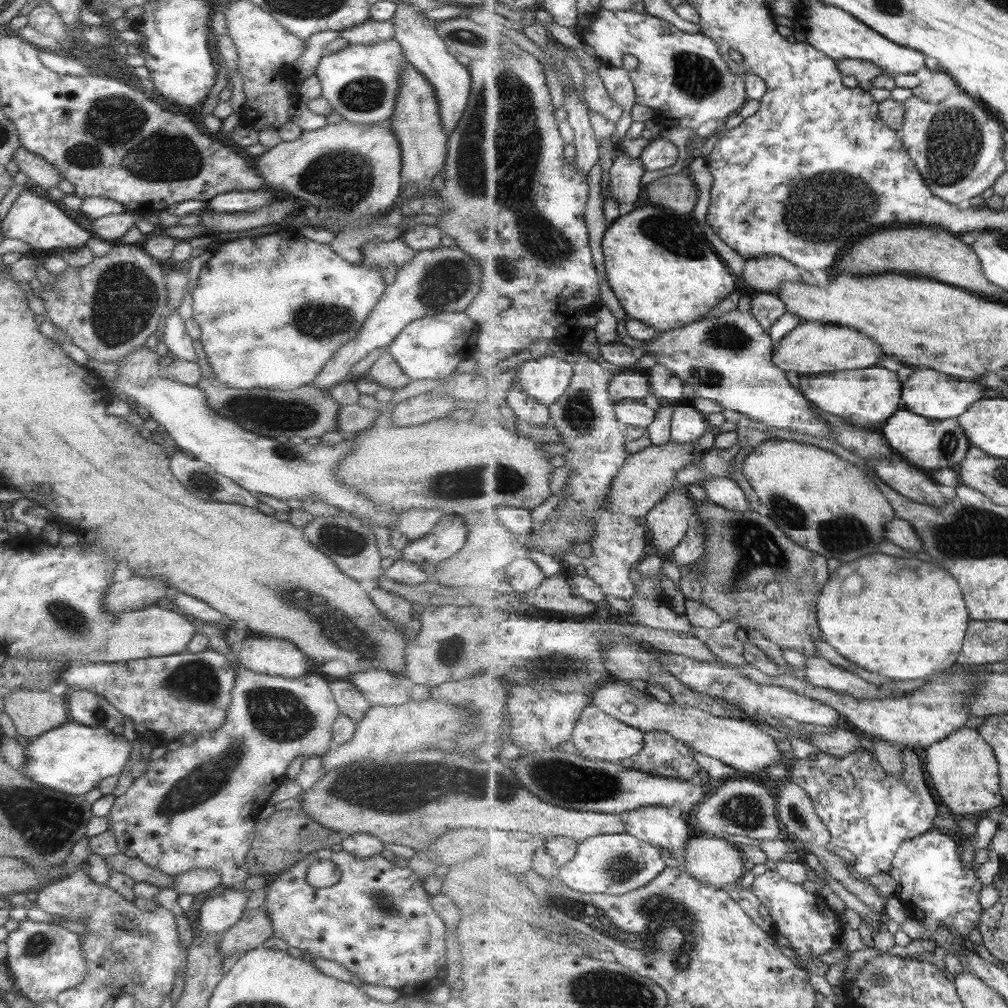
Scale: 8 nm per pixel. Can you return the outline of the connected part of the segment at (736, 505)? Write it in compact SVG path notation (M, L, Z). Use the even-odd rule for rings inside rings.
M710 476L699 484L711 502L737 512L751 510L751 502L735 479L727 476Z

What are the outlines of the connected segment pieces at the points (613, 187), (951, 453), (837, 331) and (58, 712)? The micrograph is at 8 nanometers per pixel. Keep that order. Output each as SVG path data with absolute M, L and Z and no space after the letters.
M617 149L617 154L613 159L614 163L612 164L612 167L610 168L609 175L610 175L610 193L611 198L613 200L620 202L620 205L628 204L628 206L631 208L637 208L632 207L632 204L635 204L637 200L639 200L639 196L641 196L641 192L643 192L643 185L641 185L641 178L643 178L643 174L646 171L643 167L643 161L641 161L641 158L633 158L633 156L629 156L629 154L625 154L625 152L622 152L621 149Z
M911 409L898 410L884 426L883 436L901 458L922 470L959 469L972 444L958 419L931 420Z
M806 321L781 340L772 360L785 372L796 372L801 376L881 366L879 359L883 355L887 356L883 347L856 328Z
M19 689L3 697L3 711L13 723L16 734L26 739L35 738L43 732L67 722L67 708L63 696L53 696L49 691Z

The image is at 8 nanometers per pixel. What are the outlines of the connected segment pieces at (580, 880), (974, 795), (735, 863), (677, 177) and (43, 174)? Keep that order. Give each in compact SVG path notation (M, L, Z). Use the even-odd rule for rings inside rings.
M627 832L603 834L584 840L569 864L560 865L559 880L582 893L620 895L653 882L666 864L660 848Z
M963 727L945 740L932 744L925 755L925 768L942 802L955 817L987 812L1004 805L1000 764L994 748L977 728Z
M692 836L686 844L684 868L704 885L714 889L736 884L746 873L745 854L726 839Z
M686 172L657 178L645 186L654 205L661 204L679 215L693 214L699 190Z
M21 146L11 155L10 160L26 176L28 184L34 184L46 191L57 187L57 183L62 179L57 168L53 168L51 164L47 164L42 158L31 154L31 152L27 152Z

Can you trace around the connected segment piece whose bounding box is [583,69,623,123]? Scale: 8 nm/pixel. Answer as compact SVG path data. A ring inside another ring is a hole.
M583 69L584 80L584 100L591 110L598 112L604 118L611 120L611 122L619 122L623 116L623 108L613 101L609 96L603 80L597 75L597 71L593 73L586 73Z

